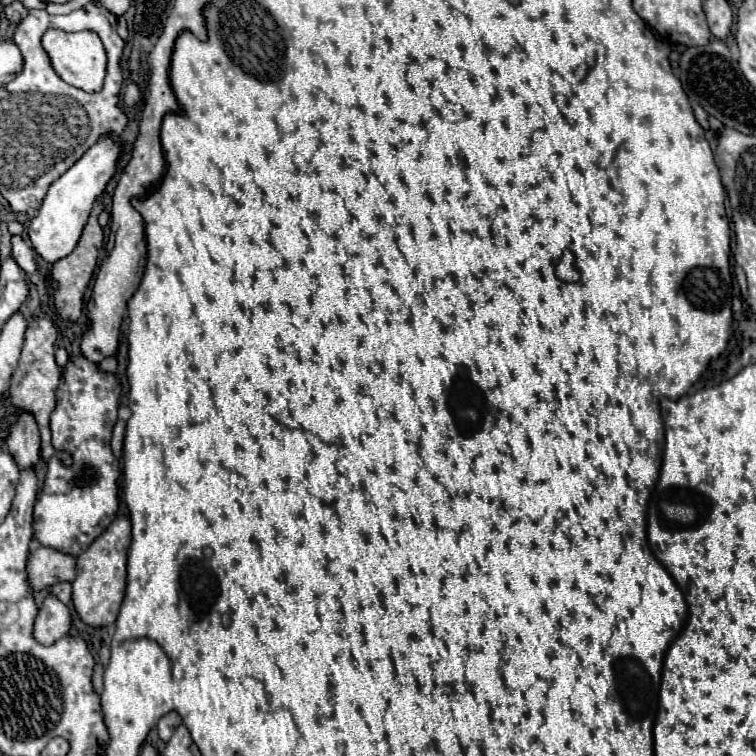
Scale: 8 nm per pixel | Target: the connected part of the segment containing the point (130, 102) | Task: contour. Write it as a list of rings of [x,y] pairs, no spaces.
[[[128,84],[126,86],[126,90],[124,90],[124,106],[128,106],[128,108],[132,108],[132,106],[136,106],[138,104],[138,100],[140,100],[140,90],[138,90],[138,86],[136,84]]]

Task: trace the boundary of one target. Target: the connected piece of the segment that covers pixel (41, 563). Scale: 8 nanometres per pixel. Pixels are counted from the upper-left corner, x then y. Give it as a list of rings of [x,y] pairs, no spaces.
[[[36,546],[28,560],[28,578],[34,590],[48,588],[56,582],[72,582],[76,574],[76,558],[54,548]]]

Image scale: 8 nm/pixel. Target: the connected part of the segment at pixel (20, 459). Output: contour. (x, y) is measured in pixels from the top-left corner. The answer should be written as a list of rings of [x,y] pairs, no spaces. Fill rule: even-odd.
[[[22,414],[6,440],[18,468],[34,468],[40,460],[40,434],[32,414]]]

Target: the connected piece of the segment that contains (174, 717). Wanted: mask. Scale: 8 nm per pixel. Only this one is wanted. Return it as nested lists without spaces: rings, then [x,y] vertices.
[[[168,712],[166,716],[162,716],[160,722],[158,722],[158,736],[160,736],[160,740],[168,742],[172,732],[174,732],[174,728],[178,728],[178,724],[182,724],[178,712]]]

